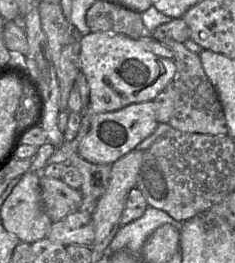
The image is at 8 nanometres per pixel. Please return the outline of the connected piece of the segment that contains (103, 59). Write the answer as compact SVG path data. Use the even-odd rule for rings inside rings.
M90 32L84 35L81 38L79 60L81 73L85 76L90 89L89 103L81 115L81 123L76 137L72 141L65 141L60 147L57 147L46 161L46 165L52 163L68 164L70 157L78 153L79 145L89 130L92 115L116 111L133 103L153 101L157 94L165 90L176 72L173 59L157 56L144 47L139 40L114 32Z

